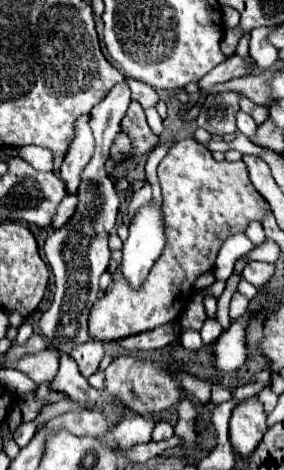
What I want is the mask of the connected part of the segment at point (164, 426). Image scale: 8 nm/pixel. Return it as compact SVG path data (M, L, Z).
M159 422L159 424L155 426L155 432L153 432L153 440L155 440L155 442L167 440L167 438L171 438L171 436L173 436L173 426L171 426L171 424Z

